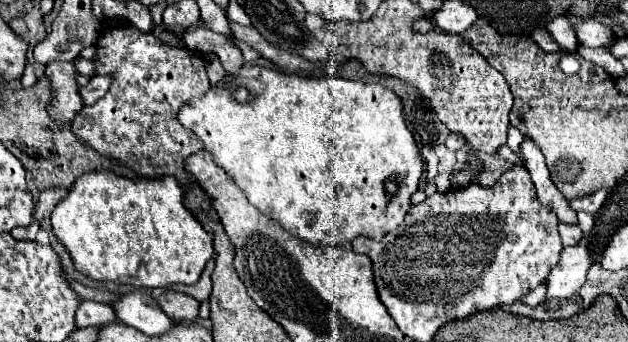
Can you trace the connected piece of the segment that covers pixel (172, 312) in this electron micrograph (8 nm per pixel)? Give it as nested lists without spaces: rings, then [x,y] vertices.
[[[173,290],[161,294],[157,304],[169,318],[175,318],[175,322],[193,322],[199,314],[199,302],[195,298]]]

